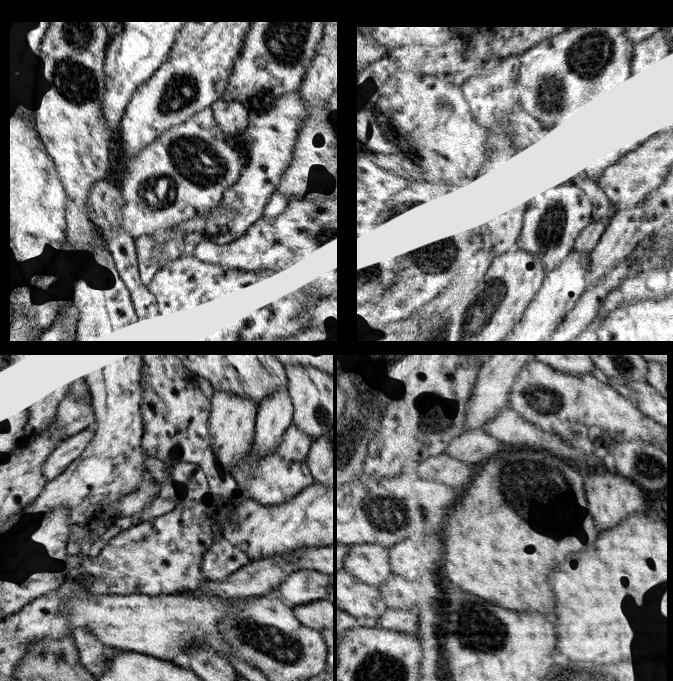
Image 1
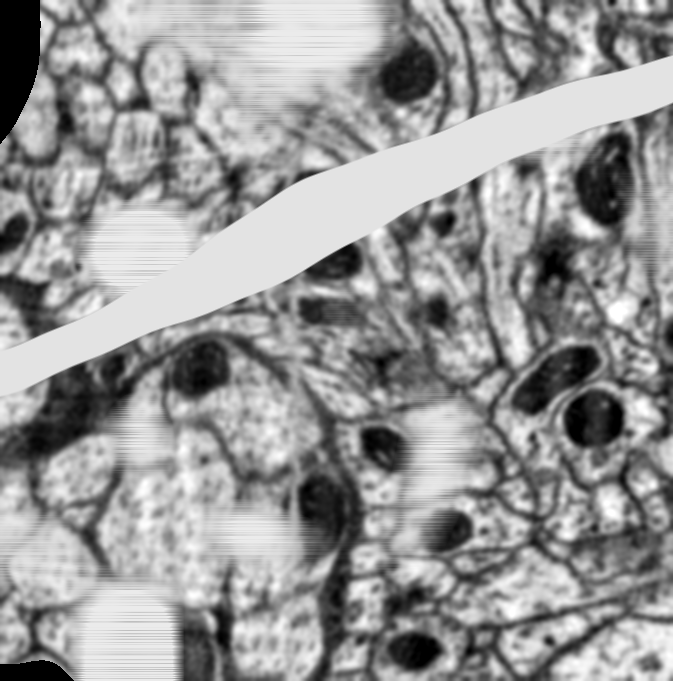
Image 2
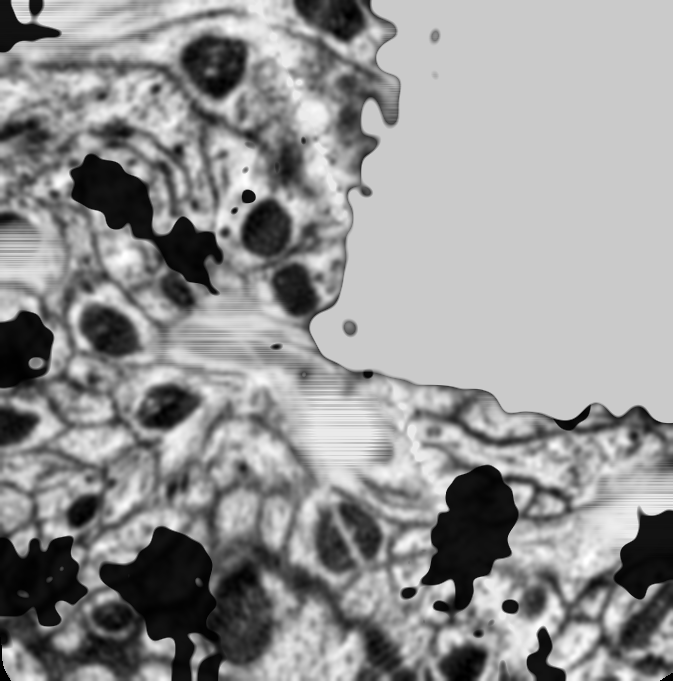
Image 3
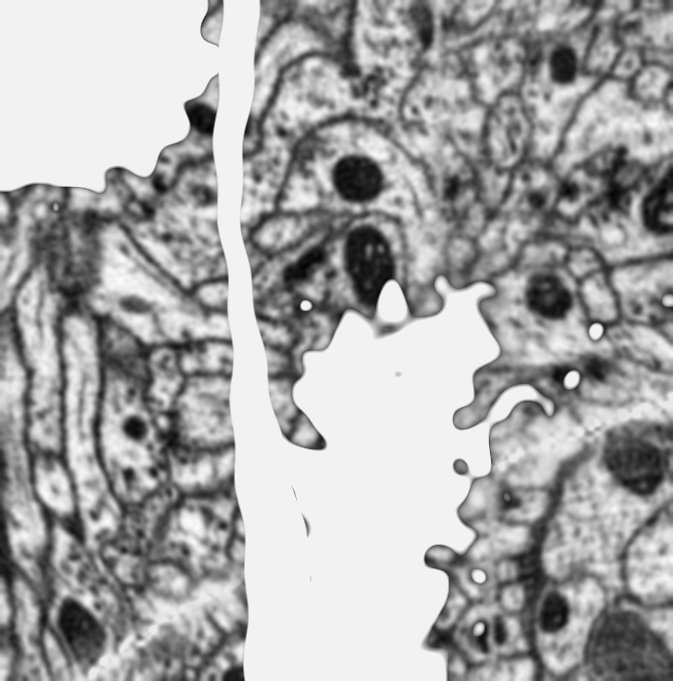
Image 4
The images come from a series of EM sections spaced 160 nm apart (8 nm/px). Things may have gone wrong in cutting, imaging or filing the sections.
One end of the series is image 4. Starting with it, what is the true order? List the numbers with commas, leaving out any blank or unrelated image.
4, 3, 1, 2

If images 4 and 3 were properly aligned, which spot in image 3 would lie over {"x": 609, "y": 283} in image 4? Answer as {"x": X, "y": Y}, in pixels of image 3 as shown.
{"x": 99, "y": 444}

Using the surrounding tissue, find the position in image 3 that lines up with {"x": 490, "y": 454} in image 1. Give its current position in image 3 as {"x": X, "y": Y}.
{"x": 252, "y": 500}

